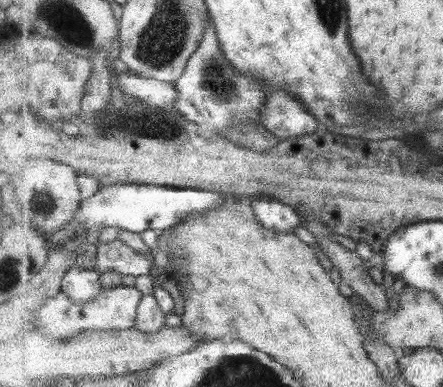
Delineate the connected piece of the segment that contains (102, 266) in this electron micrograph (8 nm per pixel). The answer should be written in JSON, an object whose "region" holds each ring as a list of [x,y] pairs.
{"region":[[[116,238],[111,243],[101,243],[98,250],[98,269],[101,274],[117,272],[131,274],[131,276],[142,277],[151,275],[151,268],[155,263],[155,256],[138,254],[127,244],[123,244]]]}

